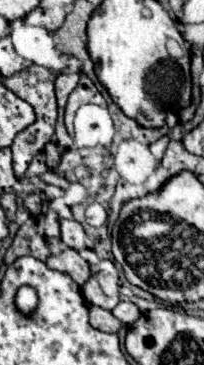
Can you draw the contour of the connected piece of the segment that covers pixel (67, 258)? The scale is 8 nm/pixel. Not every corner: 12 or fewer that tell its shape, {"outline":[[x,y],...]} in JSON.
{"outline":[[65,248],[45,262],[49,268],[69,274],[79,286],[89,276],[89,264],[77,250]]}

